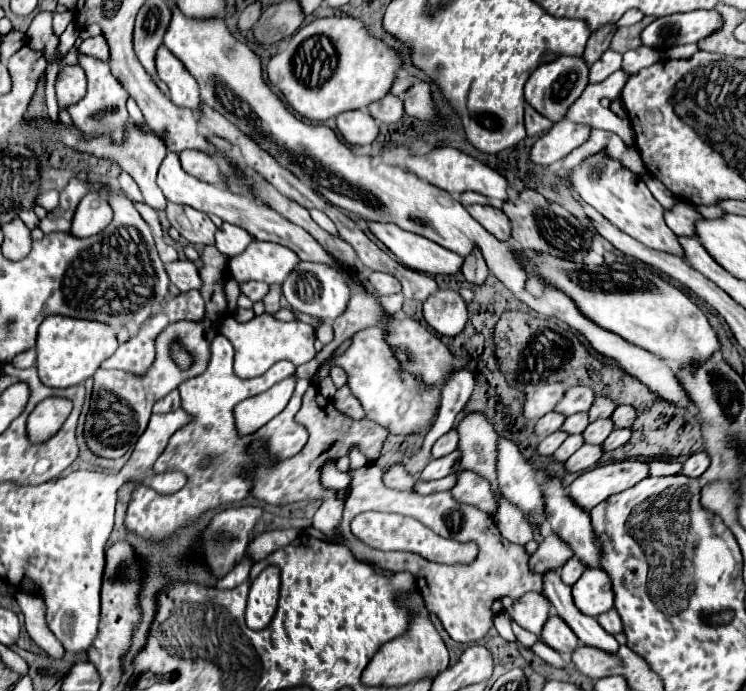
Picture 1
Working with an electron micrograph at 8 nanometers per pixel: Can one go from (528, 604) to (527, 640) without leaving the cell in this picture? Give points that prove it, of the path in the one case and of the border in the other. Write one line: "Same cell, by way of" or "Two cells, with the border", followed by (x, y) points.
Two cells, with the border (511, 621), (518, 623), (522, 628), (536, 634), (536, 636), (539, 636)

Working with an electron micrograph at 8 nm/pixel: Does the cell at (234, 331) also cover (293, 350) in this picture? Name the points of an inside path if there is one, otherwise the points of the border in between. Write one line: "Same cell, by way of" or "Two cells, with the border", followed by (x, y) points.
Same cell, by way of (283, 350)

